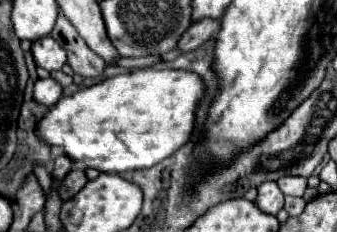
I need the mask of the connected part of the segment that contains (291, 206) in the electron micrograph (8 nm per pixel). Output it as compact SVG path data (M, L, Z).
M285 197L285 209L289 215L299 215L305 209L305 199L303 197Z

